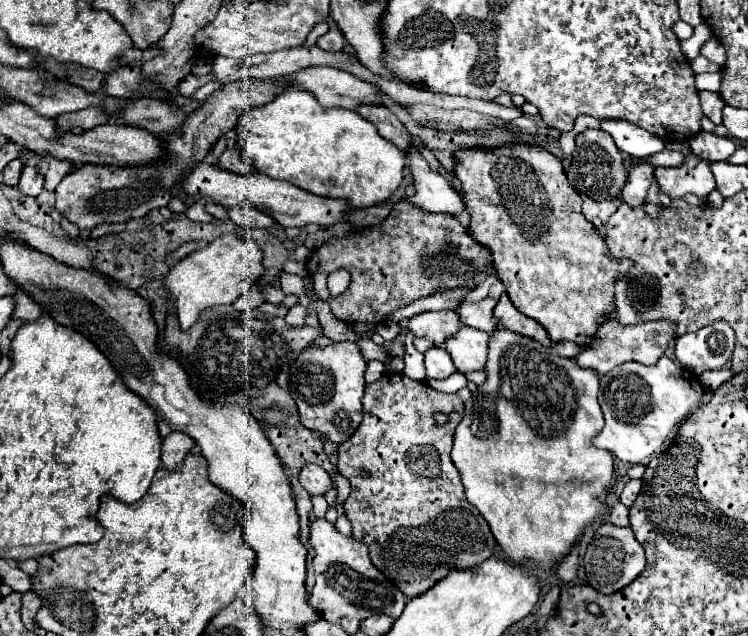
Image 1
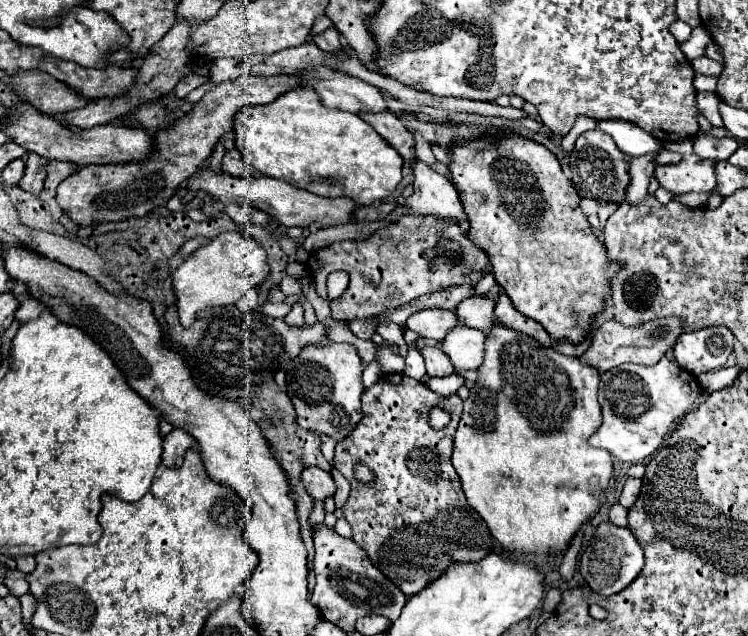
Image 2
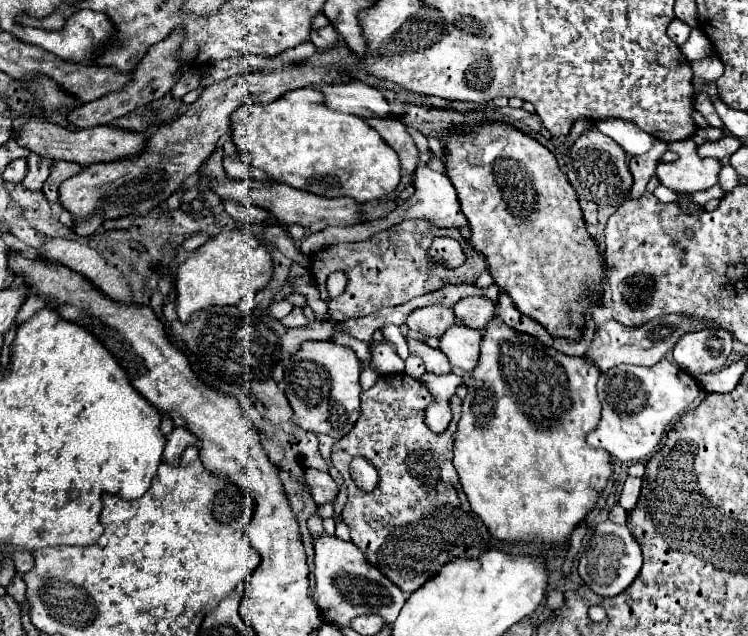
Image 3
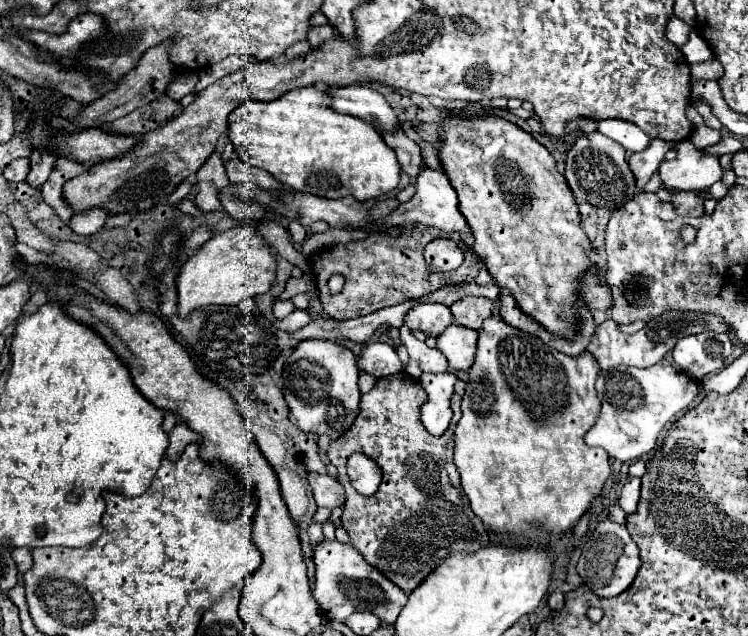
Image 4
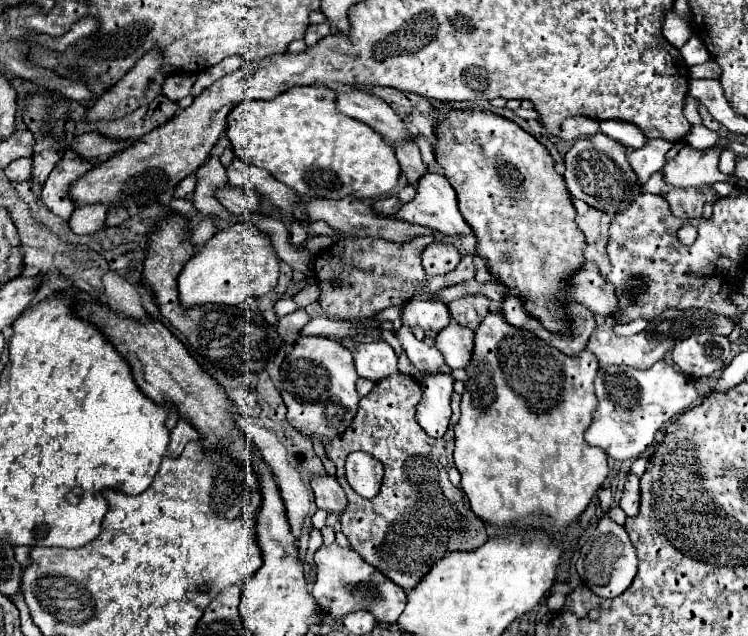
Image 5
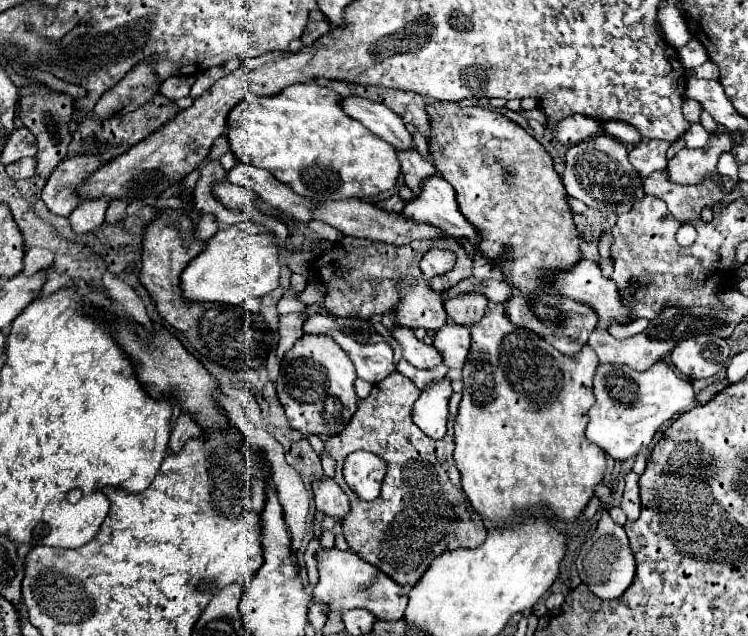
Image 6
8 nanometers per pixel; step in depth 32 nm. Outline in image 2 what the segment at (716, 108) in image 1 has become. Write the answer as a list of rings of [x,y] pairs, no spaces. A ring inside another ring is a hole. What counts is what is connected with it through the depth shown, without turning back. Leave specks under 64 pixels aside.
[[[698,92],[696,102],[698,102],[700,114],[704,114],[712,126],[724,126],[722,118],[720,118],[720,112],[718,112],[720,100],[718,100],[716,94],[712,94],[712,92]]]

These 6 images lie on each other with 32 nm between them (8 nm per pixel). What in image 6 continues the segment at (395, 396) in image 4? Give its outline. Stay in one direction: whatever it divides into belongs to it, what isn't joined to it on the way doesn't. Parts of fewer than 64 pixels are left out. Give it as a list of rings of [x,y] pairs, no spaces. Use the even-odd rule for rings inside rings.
[[[400,372],[388,374],[382,382],[374,384],[374,388],[366,400],[358,402],[358,410],[354,412],[348,426],[340,434],[336,434],[336,438],[330,438],[324,444],[326,452],[336,460],[334,480],[346,492],[346,496],[350,498],[350,506],[352,506],[352,512],[342,522],[342,532],[344,532],[344,538],[346,538],[350,550],[354,554],[358,554],[360,558],[364,558],[368,564],[380,568],[384,574],[388,574],[398,584],[408,586],[408,588],[420,580],[420,576],[426,572],[430,560],[440,556],[440,552],[456,550],[456,548],[476,548],[476,546],[480,546],[480,542],[486,540],[486,534],[488,534],[482,516],[476,514],[472,510],[472,506],[468,504],[468,498],[460,484],[460,472],[452,458],[452,450],[454,450],[452,424],[458,414],[461,393],[453,392],[450,396],[447,432],[442,440],[428,438],[412,422],[412,404],[418,400],[418,396],[420,396],[420,390],[412,384],[412,380],[408,380]],[[356,450],[372,452],[388,462],[388,472],[382,482],[382,494],[374,502],[360,500],[348,488],[348,484],[344,484],[344,478],[342,478],[344,460],[350,452],[356,452]]]

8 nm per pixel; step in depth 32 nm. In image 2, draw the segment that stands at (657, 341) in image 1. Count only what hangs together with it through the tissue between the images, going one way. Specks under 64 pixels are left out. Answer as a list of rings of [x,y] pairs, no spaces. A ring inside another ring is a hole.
[[[676,316],[656,318],[656,320],[650,320],[640,326],[622,326],[616,320],[608,320],[600,328],[596,328],[590,350],[586,350],[580,356],[580,360],[582,360],[582,364],[590,364],[592,368],[596,368],[598,372],[606,372],[624,362],[652,366],[666,354],[668,348],[672,348],[676,344],[676,340],[682,332],[684,332],[684,322]]]

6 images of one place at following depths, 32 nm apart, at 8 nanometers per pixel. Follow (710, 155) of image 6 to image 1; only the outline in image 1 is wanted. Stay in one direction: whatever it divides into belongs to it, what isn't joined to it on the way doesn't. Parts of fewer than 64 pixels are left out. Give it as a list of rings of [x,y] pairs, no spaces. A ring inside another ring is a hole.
[[[666,142],[666,148],[682,152],[684,162],[676,168],[656,168],[654,174],[664,194],[668,194],[672,200],[690,192],[702,198],[716,188],[710,162],[694,156],[688,142]]]

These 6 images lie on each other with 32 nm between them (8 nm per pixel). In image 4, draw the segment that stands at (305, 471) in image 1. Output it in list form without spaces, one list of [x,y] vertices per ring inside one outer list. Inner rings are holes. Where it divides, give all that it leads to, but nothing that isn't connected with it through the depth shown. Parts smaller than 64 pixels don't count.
[[[310,474],[308,476],[308,484],[312,486],[314,492],[314,500],[318,506],[326,506],[330,510],[344,506],[346,498],[344,498],[344,488],[340,486],[340,482],[328,474]]]

